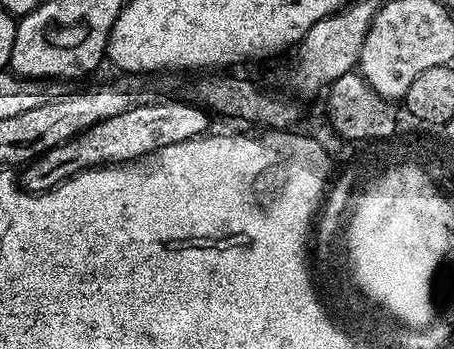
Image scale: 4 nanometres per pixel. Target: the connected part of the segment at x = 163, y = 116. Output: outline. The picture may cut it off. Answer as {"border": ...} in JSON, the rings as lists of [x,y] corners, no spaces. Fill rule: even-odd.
{"border":[[[178,97],[164,103],[154,102],[147,101],[140,107],[133,107],[124,113],[116,113],[116,117],[108,117],[106,121],[100,121],[96,125],[92,125],[75,139],[56,145],[50,151],[47,151],[45,155],[39,155],[38,158],[30,160],[21,168],[22,175],[20,171],[22,190],[35,193],[50,191],[54,187],[59,187],[65,179],[71,179],[73,175],[79,175],[81,171],[89,171],[91,167],[138,161],[143,157],[153,155],[155,151],[164,149],[168,145],[180,145],[189,139],[200,139],[211,130],[212,116],[210,112],[205,111],[203,107],[198,107],[195,103],[188,103]]]}

